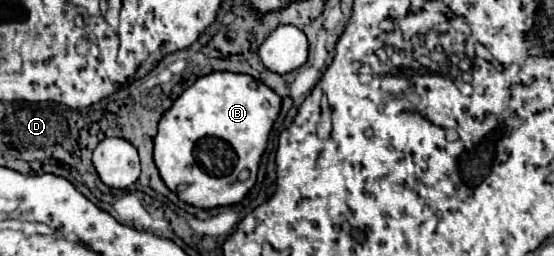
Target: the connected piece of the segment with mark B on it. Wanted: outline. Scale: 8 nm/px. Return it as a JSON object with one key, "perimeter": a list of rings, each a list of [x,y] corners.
{"perimeter":[[[233,72],[201,76],[159,120],[153,158],[167,188],[197,208],[241,202],[257,180],[259,160],[279,108],[281,98],[251,76]]]}

